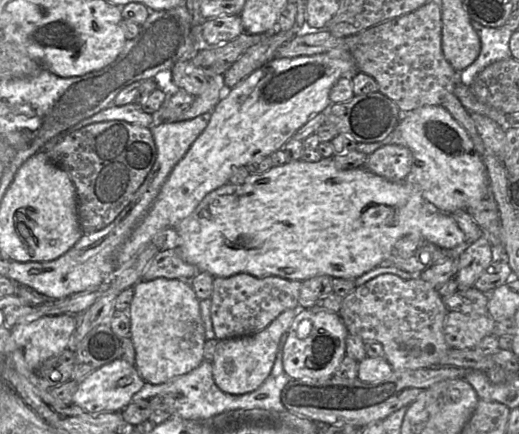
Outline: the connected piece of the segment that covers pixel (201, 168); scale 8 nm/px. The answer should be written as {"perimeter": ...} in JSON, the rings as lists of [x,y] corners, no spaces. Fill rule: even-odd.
{"perimeter":[[[333,49],[311,56],[275,58],[255,70],[237,86],[227,90],[212,110],[205,130],[175,165],[151,208],[121,246],[113,277],[129,268],[141,251],[151,243],[160,251],[177,248],[180,223],[193,213],[206,195],[229,183],[230,177],[239,167],[270,157],[272,153],[280,150],[301,127],[331,105],[329,94],[336,82],[343,77],[351,80],[358,72],[355,60],[349,52]]]}

